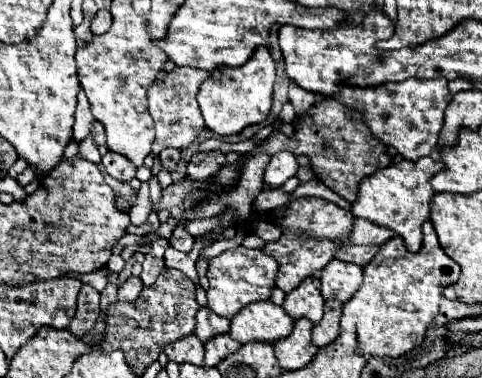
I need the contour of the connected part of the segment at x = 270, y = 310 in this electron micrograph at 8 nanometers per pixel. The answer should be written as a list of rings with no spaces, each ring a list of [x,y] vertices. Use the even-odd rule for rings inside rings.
[[[254,302],[232,318],[230,338],[248,344],[248,342],[278,342],[290,336],[294,320],[284,312],[284,308],[274,302]]]

